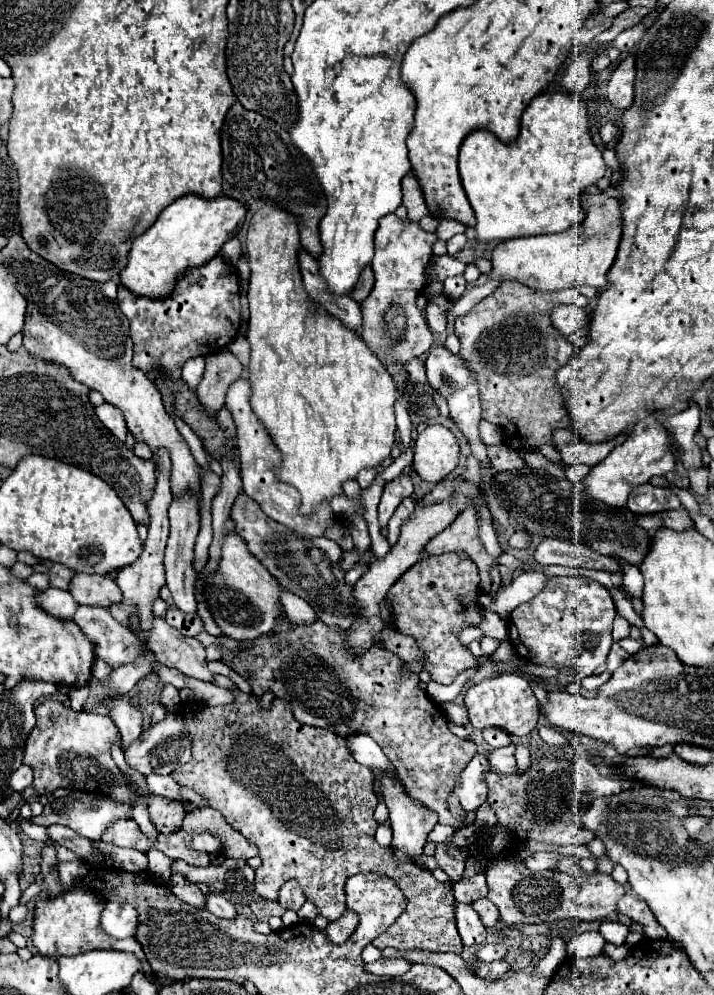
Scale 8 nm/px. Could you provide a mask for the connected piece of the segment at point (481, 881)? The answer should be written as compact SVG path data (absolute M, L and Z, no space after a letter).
M478 873L470 879L460 879L454 883L452 887L452 893L454 893L454 899L458 903L468 903L472 905L474 901L486 897L488 893L488 887L486 887L486 873Z

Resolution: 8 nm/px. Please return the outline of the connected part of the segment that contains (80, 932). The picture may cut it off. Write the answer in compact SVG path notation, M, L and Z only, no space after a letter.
M72 885L68 891L60 893L54 899L38 899L34 909L34 925L32 925L32 943L34 947L48 957L62 957L62 955L78 955L92 949L118 949L134 953L144 967L144 973L150 975L150 965L146 961L146 955L140 947L140 943L134 937L128 939L114 939L106 935L100 927L100 913L104 909L106 901L94 893L88 887Z

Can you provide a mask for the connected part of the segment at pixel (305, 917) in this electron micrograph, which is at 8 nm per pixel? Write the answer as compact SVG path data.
M306 901L304 905L302 905L302 909L298 911L298 917L302 919L302 921L314 921L314 917L318 915L318 907L312 903L312 901Z

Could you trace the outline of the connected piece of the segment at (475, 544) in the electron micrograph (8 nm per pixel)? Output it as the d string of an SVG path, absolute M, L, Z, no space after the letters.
M468 507L448 529L438 533L424 547L424 551L428 555L440 555L440 553L448 553L448 551L462 551L462 553L466 551L468 557L478 565L480 579L482 579L480 581L482 593L490 593L490 589L492 589L492 577L490 577L492 565L505 565L523 572L533 571L528 565L509 553L503 553L496 559L486 553L484 545L478 537L478 517L472 507Z

